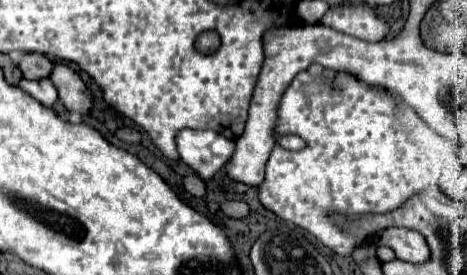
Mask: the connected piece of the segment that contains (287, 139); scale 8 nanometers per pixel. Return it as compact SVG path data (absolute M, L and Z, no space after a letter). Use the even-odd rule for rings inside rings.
M283 135L279 141L277 141L283 149L289 149L289 151L301 151L305 149L305 143L299 135Z

